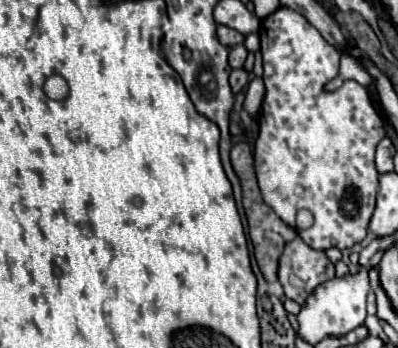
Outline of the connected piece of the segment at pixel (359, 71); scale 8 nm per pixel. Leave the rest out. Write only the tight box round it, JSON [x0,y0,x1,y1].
[324,51,370,91]

